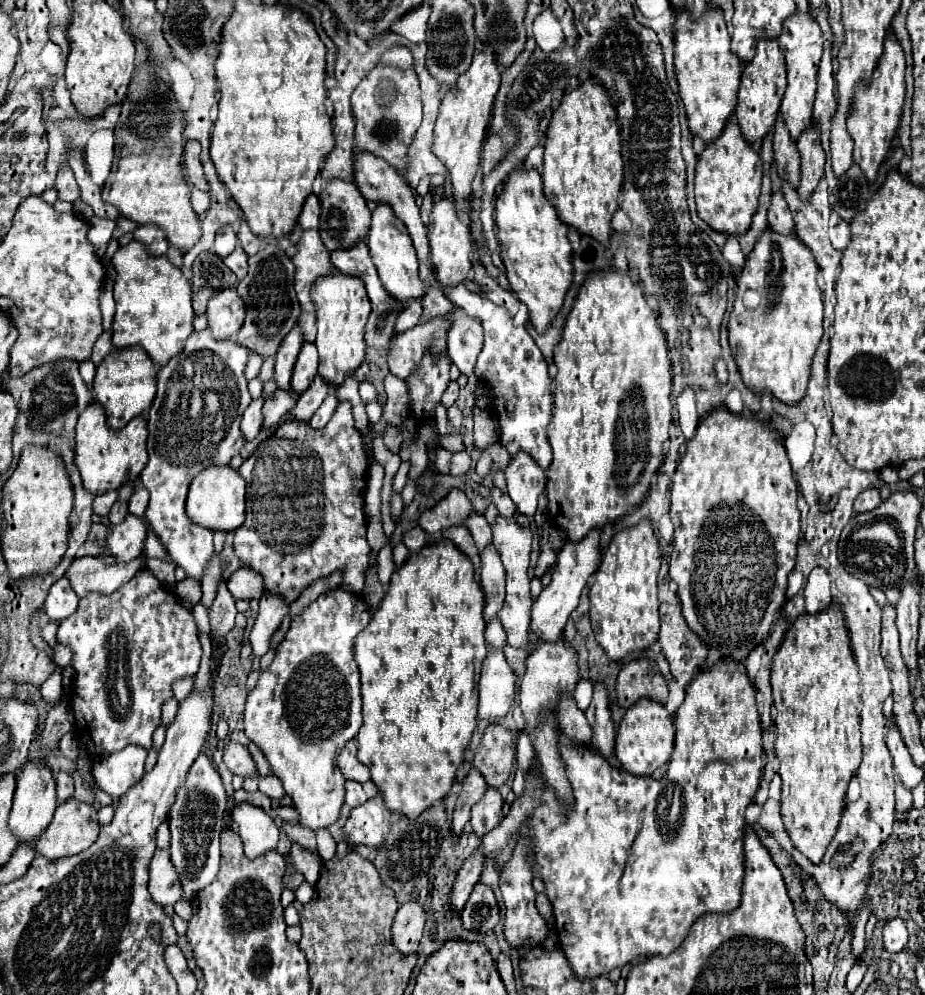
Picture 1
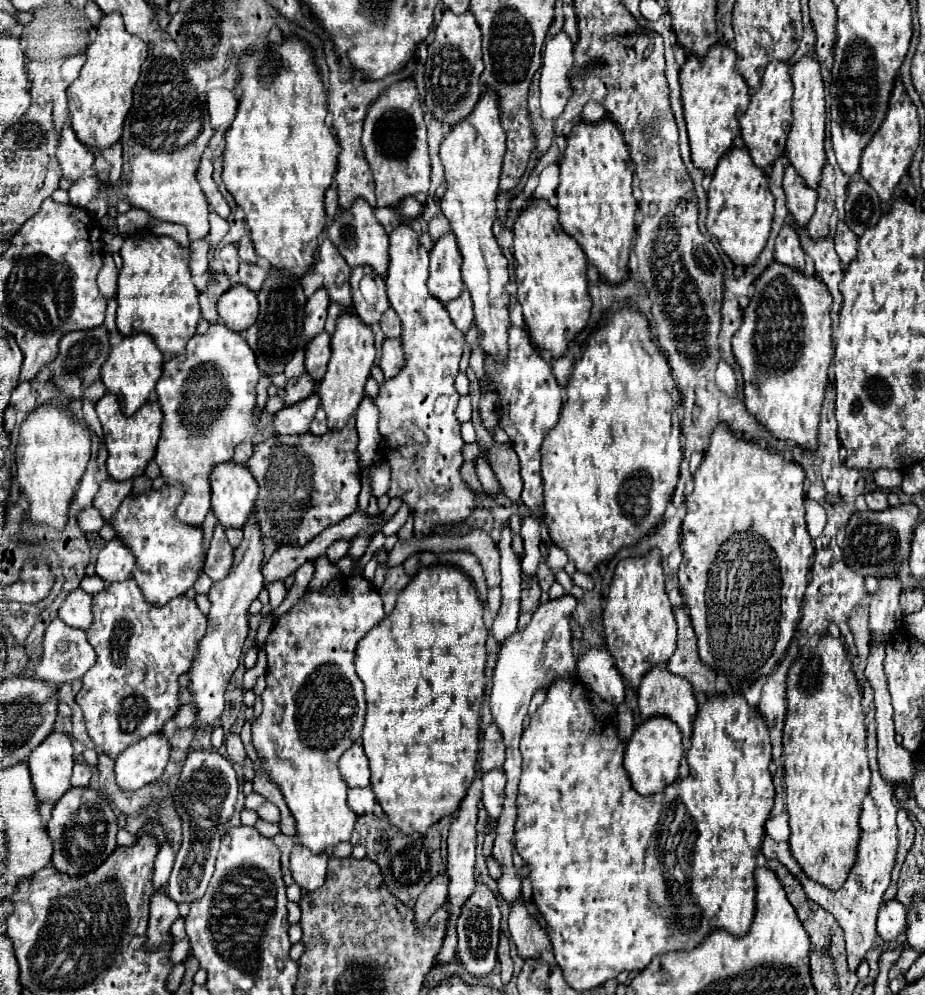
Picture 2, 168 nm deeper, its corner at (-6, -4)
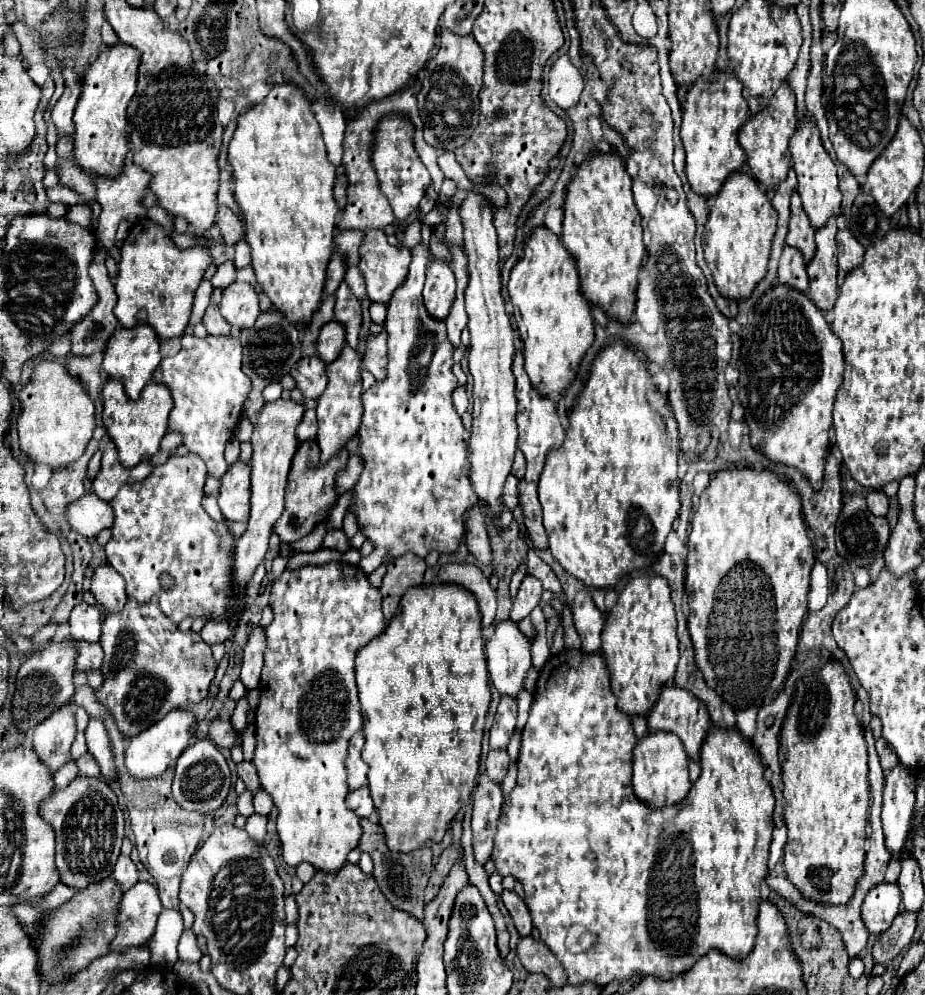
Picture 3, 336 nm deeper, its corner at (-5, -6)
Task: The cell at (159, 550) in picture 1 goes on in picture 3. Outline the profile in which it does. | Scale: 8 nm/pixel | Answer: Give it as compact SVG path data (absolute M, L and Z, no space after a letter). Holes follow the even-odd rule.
M187 454L187 456L171 456L163 466L157 466L145 480L141 482L133 482L133 484L123 484L117 492L117 496L111 500L111 506L115 510L115 524L111 528L113 538L107 542L105 550L107 550L107 562L125 578L127 582L127 594L131 598L137 598L139 602L149 602L151 596L159 598L159 608L165 616L169 616L175 624L179 624L183 618L201 618L205 616L207 620L225 620L231 622L235 620L235 616L243 610L243 602L237 600L237 592L235 592L235 582L231 582L231 556L235 554L235 536L229 530L227 520L221 522L213 522L209 518L209 514L203 510L201 506L201 494L203 494L203 486L205 486L205 478L207 478L207 466L205 462L197 456L197 454Z

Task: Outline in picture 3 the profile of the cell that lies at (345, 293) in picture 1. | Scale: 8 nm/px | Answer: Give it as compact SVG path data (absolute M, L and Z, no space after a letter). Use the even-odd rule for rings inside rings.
M345 346L341 350L339 358L327 366L329 384L317 400L319 430L317 430L317 438L315 438L315 442L321 450L323 462L327 462L341 448L345 448L347 442L357 434L357 430L361 426L363 404L361 404L361 374L359 374L359 370L361 370L361 354L357 350L353 350L351 346Z

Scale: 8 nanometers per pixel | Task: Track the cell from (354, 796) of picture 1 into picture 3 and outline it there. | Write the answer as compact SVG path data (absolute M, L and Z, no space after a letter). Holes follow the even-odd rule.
M363 786L363 788L359 788L359 790L349 792L349 794L347 794L347 808L353 810L359 818L367 818L367 816L375 810L373 800L371 800L371 796L369 796L369 788Z

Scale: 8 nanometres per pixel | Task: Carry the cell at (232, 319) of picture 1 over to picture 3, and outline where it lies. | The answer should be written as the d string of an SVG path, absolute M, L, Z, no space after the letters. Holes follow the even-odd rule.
M233 282L231 286L227 286L223 290L219 310L223 318L227 318L227 322L237 328L251 328L261 314L257 292L247 282Z

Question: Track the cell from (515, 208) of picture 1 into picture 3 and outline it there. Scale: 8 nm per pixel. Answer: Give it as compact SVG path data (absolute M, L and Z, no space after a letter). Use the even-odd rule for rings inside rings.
M537 228L533 236L525 244L525 256L517 262L517 266L511 272L509 278L509 296L513 302L513 318L523 342L523 356L525 356L525 372L529 374L531 384L543 394L551 396L557 394L561 396L571 382L577 376L577 368L581 364L581 358L589 350L595 338L593 330L593 316L587 300L579 292L579 274L577 274L577 264L571 258L571 254L565 250L561 244L559 236L555 236L549 228Z

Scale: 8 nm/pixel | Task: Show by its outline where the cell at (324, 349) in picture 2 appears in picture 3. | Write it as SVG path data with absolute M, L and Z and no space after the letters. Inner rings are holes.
M337 320L327 322L317 338L317 354L323 358L325 364L331 364L345 344L345 326Z

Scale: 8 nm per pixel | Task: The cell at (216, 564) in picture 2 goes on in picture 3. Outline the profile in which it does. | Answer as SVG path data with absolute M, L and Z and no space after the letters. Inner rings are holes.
M205 494L203 500L201 500L201 506L205 508L205 512L215 520L215 522L221 522L223 520L223 514L217 506L217 494Z

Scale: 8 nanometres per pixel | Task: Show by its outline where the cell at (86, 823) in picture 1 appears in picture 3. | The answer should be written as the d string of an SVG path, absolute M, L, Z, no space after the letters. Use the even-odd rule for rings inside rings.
M77 776L63 790L51 792L43 804L43 818L53 824L57 840L57 866L61 882L83 890L89 884L101 882L111 876L113 866L121 854L123 842L123 810L117 802L117 794L111 790L105 778Z

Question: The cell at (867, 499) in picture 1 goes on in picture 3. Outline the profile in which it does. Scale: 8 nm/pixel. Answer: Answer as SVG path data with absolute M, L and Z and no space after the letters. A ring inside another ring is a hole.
M873 490L867 494L867 506L875 516L887 516L889 512L889 498L881 490Z

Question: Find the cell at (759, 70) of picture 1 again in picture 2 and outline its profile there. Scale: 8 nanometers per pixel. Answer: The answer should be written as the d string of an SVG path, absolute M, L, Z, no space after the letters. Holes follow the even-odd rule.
M770 62L762 76L762 84L752 90L748 108L738 114L742 140L748 148L752 162L758 168L766 168L768 164L772 164L782 154L786 144L786 134L792 124L792 80L788 72L790 66L786 62Z

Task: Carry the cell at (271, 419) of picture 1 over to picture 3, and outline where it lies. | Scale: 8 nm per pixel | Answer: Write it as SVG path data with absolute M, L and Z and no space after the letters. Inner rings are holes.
M313 354L309 358L303 358L295 364L295 370L291 370L291 376L297 380L297 388L303 392L305 398L319 398L327 386L327 364Z

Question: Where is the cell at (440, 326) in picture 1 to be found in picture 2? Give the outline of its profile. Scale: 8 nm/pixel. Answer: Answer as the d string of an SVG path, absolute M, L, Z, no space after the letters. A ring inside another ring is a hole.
M386 338L384 346L382 346L382 360L380 360L380 368L388 378L396 376L402 368L404 368L406 360L404 360L404 348L402 348L402 340L400 338Z

